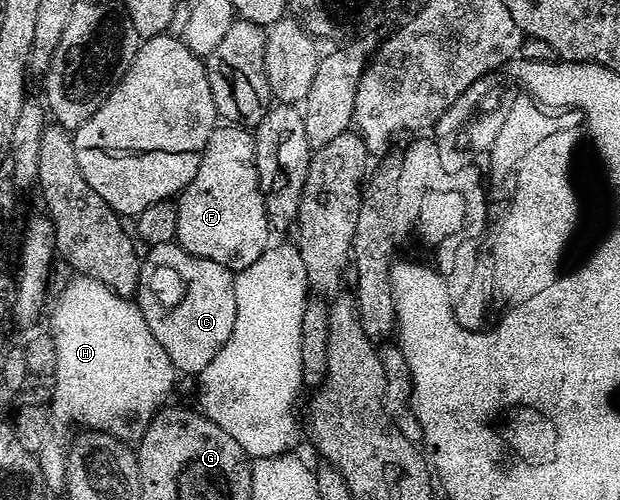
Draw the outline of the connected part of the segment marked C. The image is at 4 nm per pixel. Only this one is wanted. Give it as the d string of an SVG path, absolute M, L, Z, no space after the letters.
M178 241L157 244L146 252L139 264L137 305L141 316L176 371L197 376L233 332L233 320L237 320L235 274L213 260L193 256Z

